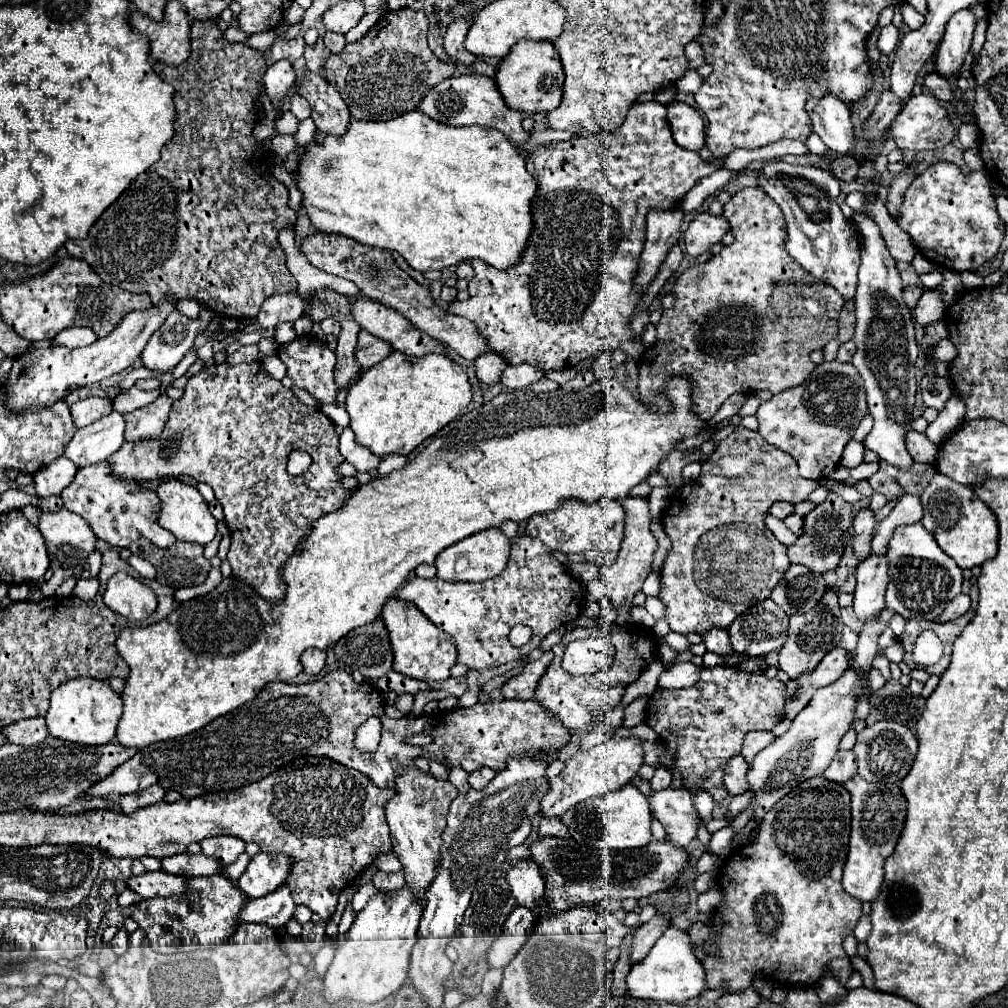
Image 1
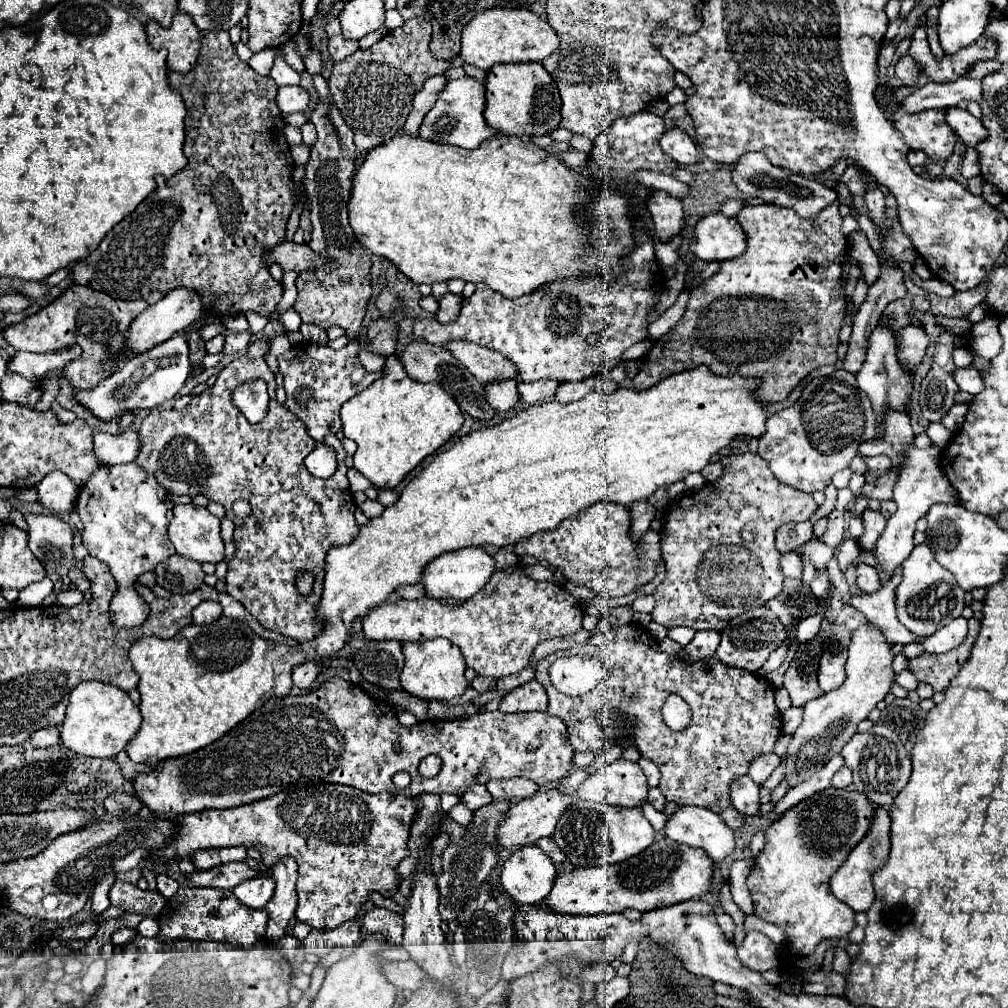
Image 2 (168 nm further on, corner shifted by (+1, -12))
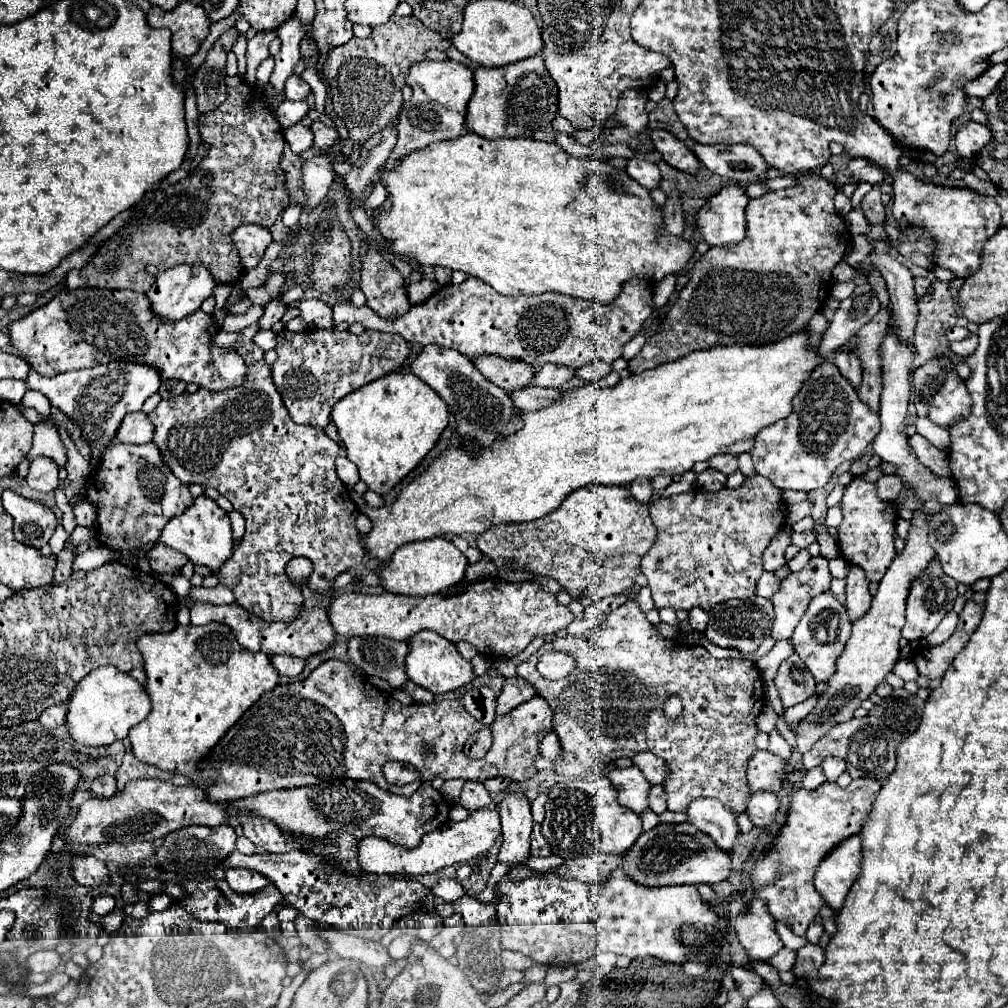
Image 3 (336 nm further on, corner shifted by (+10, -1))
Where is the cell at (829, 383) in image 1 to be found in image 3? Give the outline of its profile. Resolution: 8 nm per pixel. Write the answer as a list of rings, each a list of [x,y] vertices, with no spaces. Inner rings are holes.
[[[824,362],[810,374],[810,380],[796,394],[792,414],[780,422],[774,422],[772,426],[764,428],[764,432],[758,434],[752,450],[754,468],[760,476],[768,478],[776,488],[810,492],[826,486],[840,464],[860,458],[878,432],[880,432],[878,412],[872,412],[864,402],[858,400],[856,390],[848,384],[846,378],[842,378],[840,370],[834,364]]]

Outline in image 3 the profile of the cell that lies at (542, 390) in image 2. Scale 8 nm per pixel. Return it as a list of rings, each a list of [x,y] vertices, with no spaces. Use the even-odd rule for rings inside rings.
[[[544,364],[544,366],[536,372],[532,384],[534,384],[534,386],[544,386],[544,388],[546,388],[546,386],[558,388],[558,386],[566,384],[568,380],[572,380],[574,376],[576,376],[576,370],[574,370],[574,368],[564,368],[564,366],[558,366],[558,364]]]

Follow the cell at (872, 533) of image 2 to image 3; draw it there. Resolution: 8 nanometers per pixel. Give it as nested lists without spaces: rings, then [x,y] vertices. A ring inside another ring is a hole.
[[[862,476],[852,478],[842,496],[842,514],[844,520],[838,526],[838,548],[840,556],[854,566],[860,566],[868,576],[868,582],[880,582],[888,564],[896,556],[894,538],[896,538],[896,520],[898,510],[894,502],[884,502],[878,498],[876,482],[870,482]]]

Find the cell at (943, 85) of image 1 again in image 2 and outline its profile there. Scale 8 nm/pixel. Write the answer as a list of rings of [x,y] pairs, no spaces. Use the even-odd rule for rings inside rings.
[[[945,107],[943,111],[945,111],[945,119],[947,119],[949,127],[963,139],[965,145],[975,147],[977,141],[987,137],[987,131],[985,131],[983,123],[977,117],[973,117],[967,109]]]

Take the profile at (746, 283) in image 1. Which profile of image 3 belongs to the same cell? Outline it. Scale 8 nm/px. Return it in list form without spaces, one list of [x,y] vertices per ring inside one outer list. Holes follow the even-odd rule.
[[[802,176],[792,188],[750,200],[746,208],[746,240],[740,244],[714,246],[694,262],[688,272],[688,284],[678,294],[668,316],[660,322],[656,334],[644,344],[642,352],[630,360],[628,370],[640,374],[656,368],[660,362],[674,362],[692,350],[704,350],[714,344],[768,344],[808,326],[812,314],[826,304],[832,288],[832,268],[850,246],[850,230],[834,208],[836,192],[838,188],[822,176]]]

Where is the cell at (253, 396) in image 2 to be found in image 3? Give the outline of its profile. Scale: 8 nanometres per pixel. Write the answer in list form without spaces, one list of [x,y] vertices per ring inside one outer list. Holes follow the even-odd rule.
[[[82,288],[82,290],[62,290],[62,294],[54,296],[48,304],[34,310],[32,314],[12,322],[8,326],[10,344],[16,348],[18,356],[22,356],[28,366],[40,376],[58,376],[76,368],[94,368],[98,364],[108,364],[116,360],[124,362],[140,362],[156,368],[162,380],[182,380],[186,384],[194,382],[206,390],[226,390],[240,386],[246,380],[246,364],[234,348],[218,348],[212,346],[212,338],[216,334],[212,316],[196,310],[182,320],[172,320],[168,324],[160,324],[156,316],[152,316],[152,304],[146,294],[132,290],[102,290],[102,288]]]

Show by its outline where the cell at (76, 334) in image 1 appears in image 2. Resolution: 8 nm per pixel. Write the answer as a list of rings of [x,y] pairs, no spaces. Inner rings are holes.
[[[65,347],[65,351],[45,353],[45,355],[17,351],[15,359],[9,361],[9,369],[33,381],[41,379],[49,371],[63,371],[65,363],[71,363],[73,359],[77,359],[77,355],[81,355],[81,347]]]

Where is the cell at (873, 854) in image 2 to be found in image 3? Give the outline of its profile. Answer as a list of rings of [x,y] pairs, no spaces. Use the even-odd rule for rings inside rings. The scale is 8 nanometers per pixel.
[[[850,836],[848,840],[838,844],[818,866],[814,884],[830,910],[838,912],[842,908],[846,894],[860,878],[862,868],[860,858],[862,858],[860,836]]]

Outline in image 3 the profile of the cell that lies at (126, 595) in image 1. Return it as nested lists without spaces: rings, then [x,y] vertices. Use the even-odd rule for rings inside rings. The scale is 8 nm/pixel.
[[[150,442],[150,444],[140,444],[140,446],[136,446],[136,444],[110,444],[98,470],[94,472],[94,476],[88,482],[88,500],[98,510],[98,520],[96,520],[98,540],[112,550],[134,550],[134,548],[142,548],[146,544],[156,544],[166,522],[174,516],[184,514],[186,508],[192,506],[194,496],[190,494],[188,486],[182,484],[172,474],[172,470],[164,464],[156,444]]]

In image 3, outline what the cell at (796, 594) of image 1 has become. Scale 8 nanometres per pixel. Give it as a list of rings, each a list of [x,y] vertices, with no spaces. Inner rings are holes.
[[[764,572],[756,584],[756,594],[764,598],[772,598],[780,588],[780,580],[774,576],[774,572]]]

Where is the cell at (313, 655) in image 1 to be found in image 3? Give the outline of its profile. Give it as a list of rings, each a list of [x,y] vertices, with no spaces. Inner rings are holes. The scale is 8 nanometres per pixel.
[[[270,656],[270,664],[280,672],[280,676],[298,676],[304,668],[304,660],[294,656]]]

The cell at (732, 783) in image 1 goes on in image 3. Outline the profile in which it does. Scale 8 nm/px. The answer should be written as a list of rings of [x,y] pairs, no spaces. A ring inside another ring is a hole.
[[[756,792],[750,796],[746,812],[750,814],[750,820],[756,828],[768,828],[776,820],[778,808],[780,808],[780,802],[778,802],[776,794]]]

